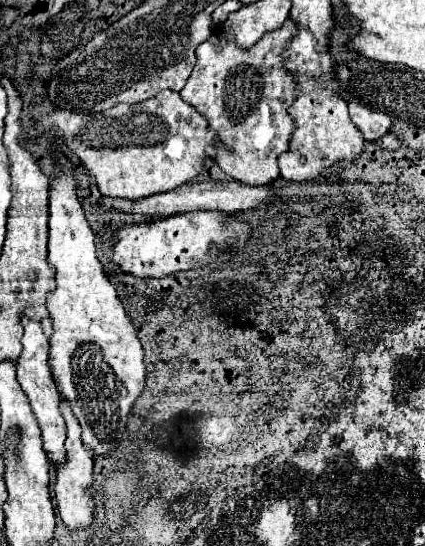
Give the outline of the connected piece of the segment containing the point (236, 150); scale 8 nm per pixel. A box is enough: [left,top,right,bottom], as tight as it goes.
[179,20,295,186]

